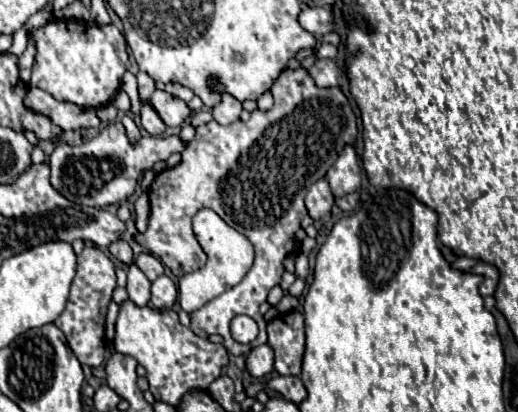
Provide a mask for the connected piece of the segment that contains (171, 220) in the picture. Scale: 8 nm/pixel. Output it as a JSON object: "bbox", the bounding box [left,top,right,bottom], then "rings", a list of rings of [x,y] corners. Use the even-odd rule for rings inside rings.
{"bbox":[136,69,358,355],"rings":[[[286,69],[272,85],[272,91],[274,99],[278,99],[274,107],[268,111],[252,111],[248,123],[236,121],[224,127],[210,121],[196,127],[196,135],[184,149],[180,165],[164,169],[150,185],[148,229],[136,235],[136,241],[152,255],[158,255],[178,278],[206,263],[206,255],[192,231],[192,217],[200,209],[216,211],[232,229],[250,239],[256,259],[246,277],[230,291],[190,314],[190,331],[200,337],[212,333],[222,335],[224,347],[232,355],[246,355],[266,343],[266,323],[258,307],[266,301],[268,291],[280,285],[284,273],[282,261],[292,253],[294,233],[308,213],[304,207],[308,185],[322,179],[328,163],[332,167],[340,149],[354,143],[358,135],[356,115],[340,87],[316,87],[306,69]],[[236,315],[248,315],[260,327],[258,337],[248,345],[236,343],[230,335],[230,321]]]}

